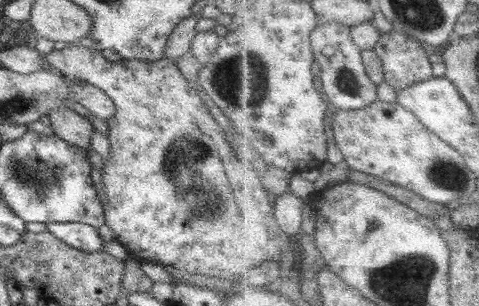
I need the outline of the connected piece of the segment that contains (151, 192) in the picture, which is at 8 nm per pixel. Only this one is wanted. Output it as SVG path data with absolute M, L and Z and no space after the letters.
M77 44L63 48L62 50L53 49L50 53L46 54L45 59L51 66L57 68L64 77L68 79L78 78L81 81L97 86L97 88L107 93L107 96L111 98L116 106L116 113L113 115L113 118L106 120L109 126L109 135L106 138L110 143L110 156L104 159L104 164L101 166L103 187L102 190L97 190L97 194L99 191L105 191L107 202L103 202L103 196L99 196L98 194L98 199L102 202L102 208L104 208L105 224L115 234L115 239L129 248L129 256L131 258L139 262L151 261L161 263L162 265L174 266L175 269L187 271L191 275L192 281L199 280L220 283L221 281L225 281L225 278L235 280L237 274L245 274L249 278L241 276L237 280L240 280L243 284L250 285L261 277L257 276L259 274L257 270L269 270L269 268L259 268L259 266L275 266L275 262L283 258L283 250L293 250L293 246L299 245L297 238L285 232L280 221L276 218L275 197L262 182L261 176L255 169L255 166L253 166L252 161L249 160L248 163L244 163L242 158L235 156L233 148L229 148L229 142L225 140L227 136L225 136L223 128L213 120L213 116L209 114L209 110L207 110L207 106L203 103L199 91L193 88L189 80L181 73L176 61L163 57L153 62L139 59L120 59L113 62L105 59L102 51Z

